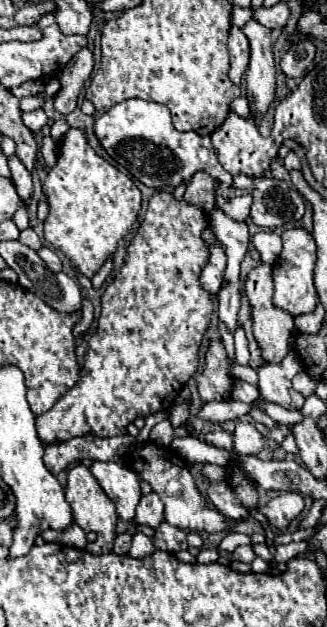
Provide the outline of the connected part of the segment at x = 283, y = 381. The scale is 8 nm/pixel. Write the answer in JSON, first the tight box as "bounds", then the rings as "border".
{"bounds":[257,352,305,408],"border":[[[295,352],[287,354],[277,364],[261,364],[257,368],[259,394],[265,400],[277,402],[285,408],[301,408],[305,398],[299,392],[295,392],[291,386],[291,378],[301,370],[303,370],[303,362],[295,358]]]}

